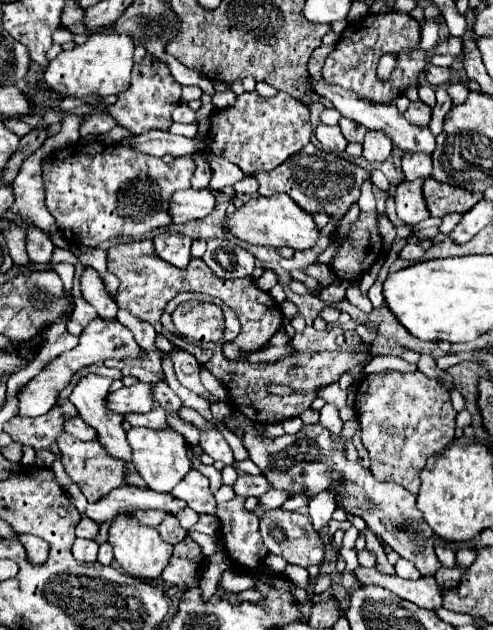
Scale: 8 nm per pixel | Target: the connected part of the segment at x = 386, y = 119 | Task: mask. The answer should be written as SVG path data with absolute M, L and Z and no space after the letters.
M311 77L311 85L313 85L313 91L315 91L319 97L327 99L343 117L353 119L355 123L361 123L361 125L365 125L367 129L379 129L379 131L387 133L387 137L389 137L399 149L403 149L403 151L421 151L421 153L427 153L427 155L433 153L433 149L435 149L435 137L431 135L429 127L427 127L427 125L423 125L423 127L421 127L421 125L411 125L409 121L405 121L405 119L399 115L399 111L397 111L397 107L395 107L393 101L389 101L389 105L381 105L379 101L369 101L369 99L365 99L365 97L357 97L357 93L349 93L347 89L341 89L341 87L337 87L337 85L329 85L327 81L317 81L317 79L313 79L313 77Z

